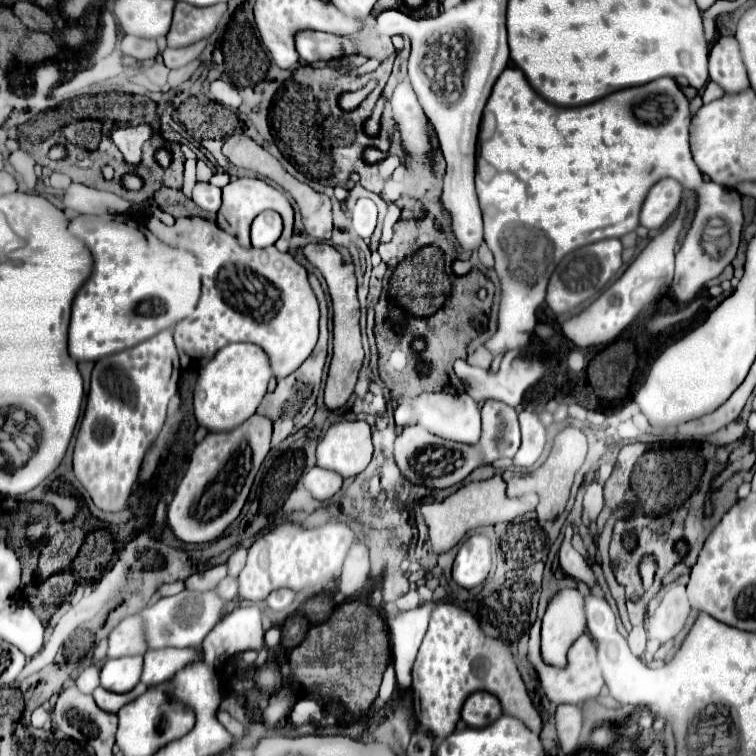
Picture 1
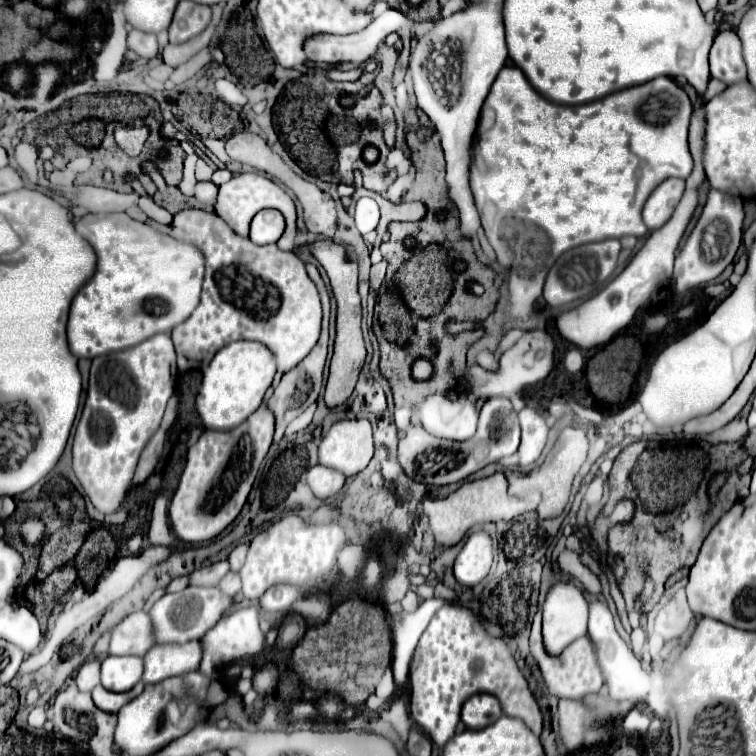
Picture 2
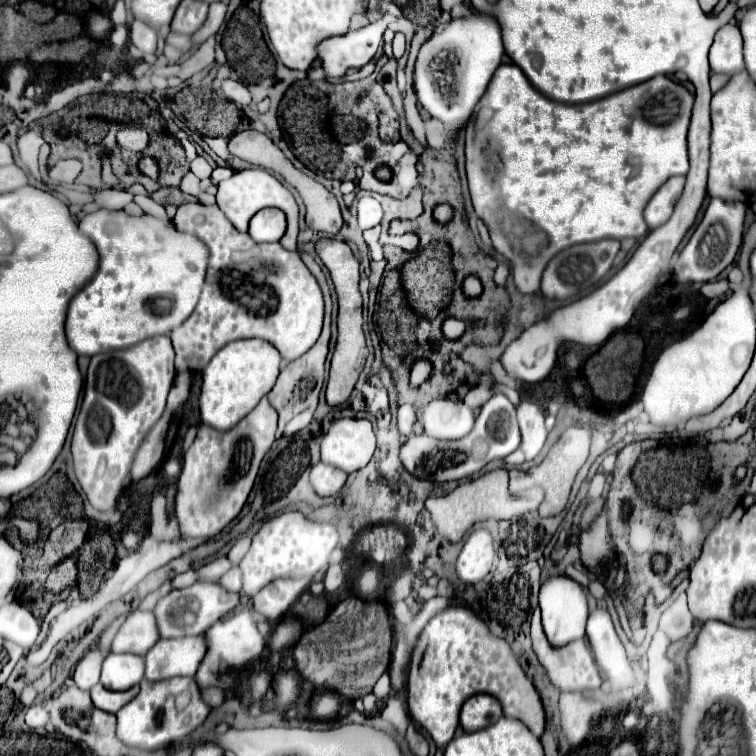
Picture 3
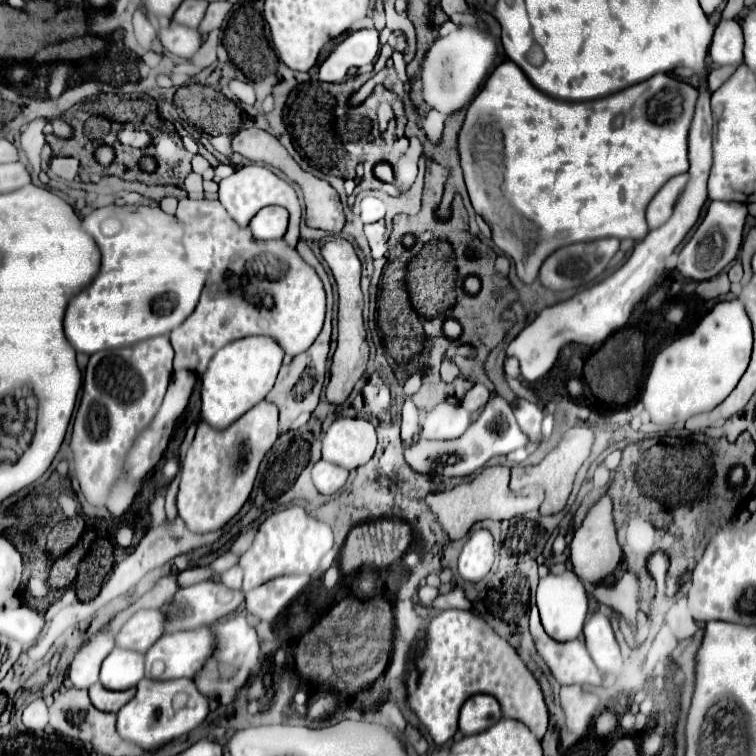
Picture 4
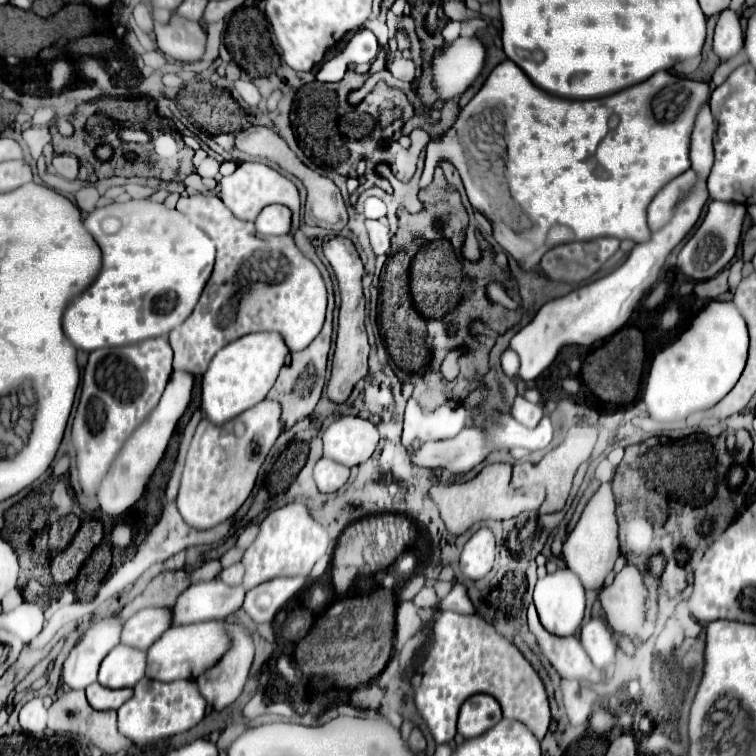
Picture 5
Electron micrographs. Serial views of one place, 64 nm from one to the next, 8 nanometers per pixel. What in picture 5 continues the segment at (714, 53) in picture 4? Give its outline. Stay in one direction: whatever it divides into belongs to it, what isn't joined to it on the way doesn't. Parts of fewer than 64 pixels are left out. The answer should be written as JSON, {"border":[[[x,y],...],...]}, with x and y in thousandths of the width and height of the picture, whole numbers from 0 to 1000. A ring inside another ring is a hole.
{"border":[[[960,11],[952,16],[952,24],[944,37],[944,69],[952,74],[952,79],[963,79],[984,61],[981,34],[979,24],[971,13]]]}

